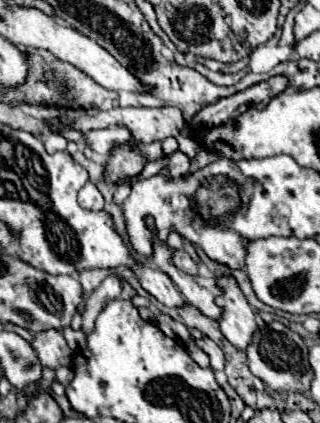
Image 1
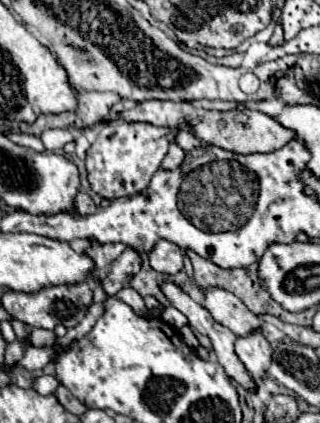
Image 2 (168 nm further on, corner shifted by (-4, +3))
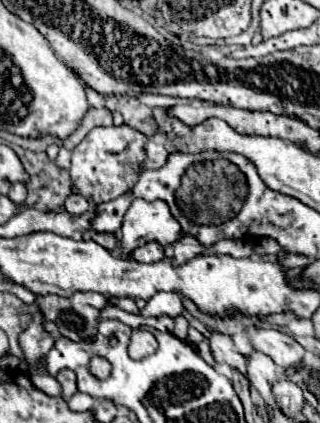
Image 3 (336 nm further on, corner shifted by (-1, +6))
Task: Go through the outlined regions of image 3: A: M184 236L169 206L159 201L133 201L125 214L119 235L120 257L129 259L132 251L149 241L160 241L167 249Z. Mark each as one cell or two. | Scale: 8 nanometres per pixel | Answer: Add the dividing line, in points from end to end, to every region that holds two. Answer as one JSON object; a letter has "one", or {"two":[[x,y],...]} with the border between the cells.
{"A":"one"}

